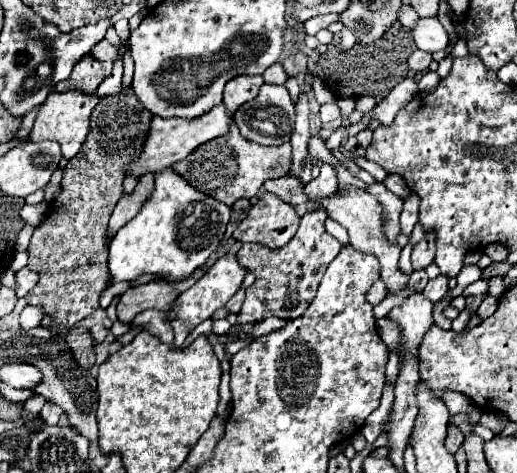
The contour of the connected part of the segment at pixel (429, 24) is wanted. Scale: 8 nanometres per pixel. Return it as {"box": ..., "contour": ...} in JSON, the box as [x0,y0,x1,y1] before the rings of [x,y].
{"box":[411,17,449,53],"contour":[[[427,17],[427,19],[419,19],[417,25],[411,29],[411,37],[415,41],[415,45],[427,53],[435,53],[441,51],[449,45],[449,37],[447,31],[443,29],[443,25],[439,23],[437,17]]]}

